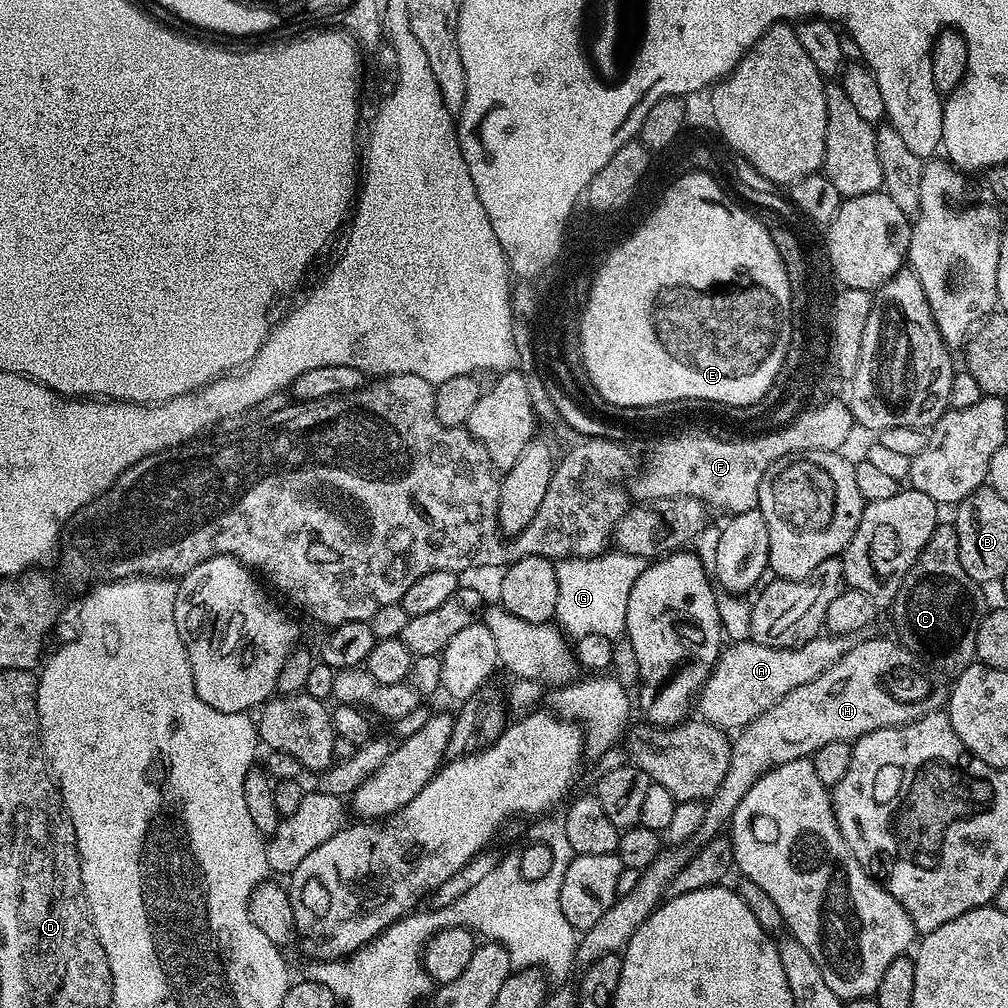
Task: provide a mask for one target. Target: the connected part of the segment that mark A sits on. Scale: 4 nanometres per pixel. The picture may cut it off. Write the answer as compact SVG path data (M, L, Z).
M821 634L810 642L797 648L775 648L756 644L750 638L729 643L721 651L710 678L698 693L694 708L699 719L715 728L739 730L745 728L755 716L770 710L786 694L798 686L806 686L806 682L814 682L834 662L838 662L852 649L854 643L851 636L834 636Z

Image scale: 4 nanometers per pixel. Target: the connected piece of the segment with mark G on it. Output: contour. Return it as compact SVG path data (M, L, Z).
M612 550L602 556L592 556L589 560L569 556L566 560L555 561L555 566L558 578L558 602L554 620L564 635L575 638L586 634L602 634L602 638L613 642L619 641L619 636L621 639L625 635L626 602L630 602L630 590L634 590L634 582L638 582L638 576L646 567L645 557Z

